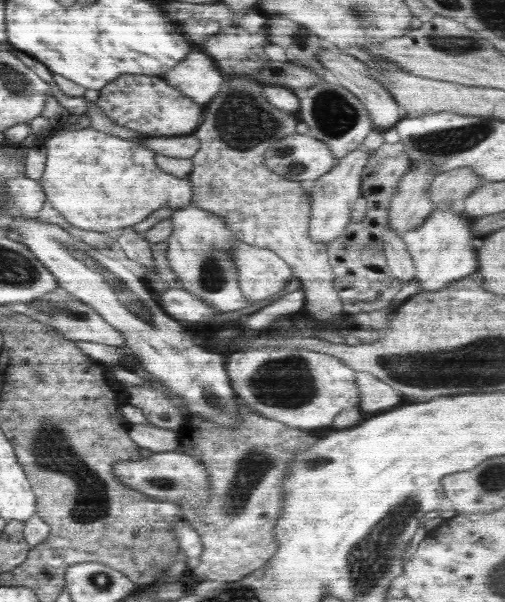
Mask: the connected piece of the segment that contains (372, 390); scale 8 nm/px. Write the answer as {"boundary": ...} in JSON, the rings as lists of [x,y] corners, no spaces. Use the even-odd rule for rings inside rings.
{"boundary":[[[356,371],[356,384],[360,392],[359,410],[378,412],[400,402],[400,393],[370,372]]]}

